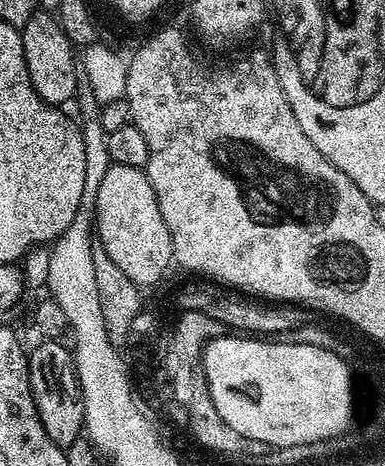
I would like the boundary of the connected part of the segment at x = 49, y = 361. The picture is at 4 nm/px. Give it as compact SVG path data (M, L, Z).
M42 340L39 343L39 346L34 351L31 349L28 354L32 396L36 412L40 416L40 424L44 424L44 432L48 432L48 440L65 448L83 437L86 425L82 389L74 367L74 355L69 345L61 346L61 341Z

